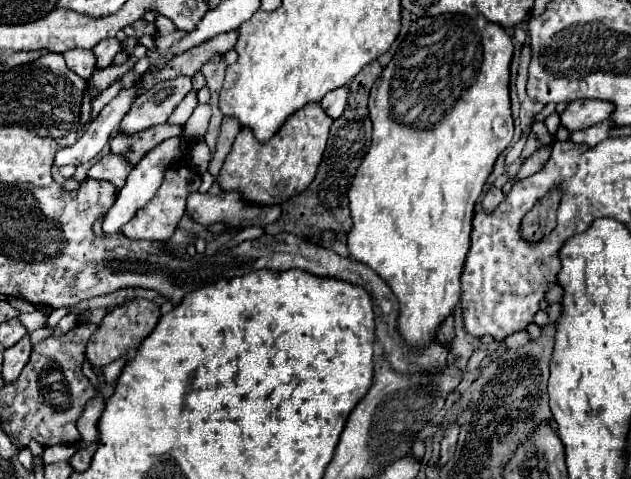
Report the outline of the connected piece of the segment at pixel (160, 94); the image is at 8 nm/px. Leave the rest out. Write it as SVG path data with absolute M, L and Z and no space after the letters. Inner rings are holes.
M186 75L156 83L134 101L132 109L120 123L120 131L136 133L166 123L174 107L184 99L188 91L192 91L192 77Z

